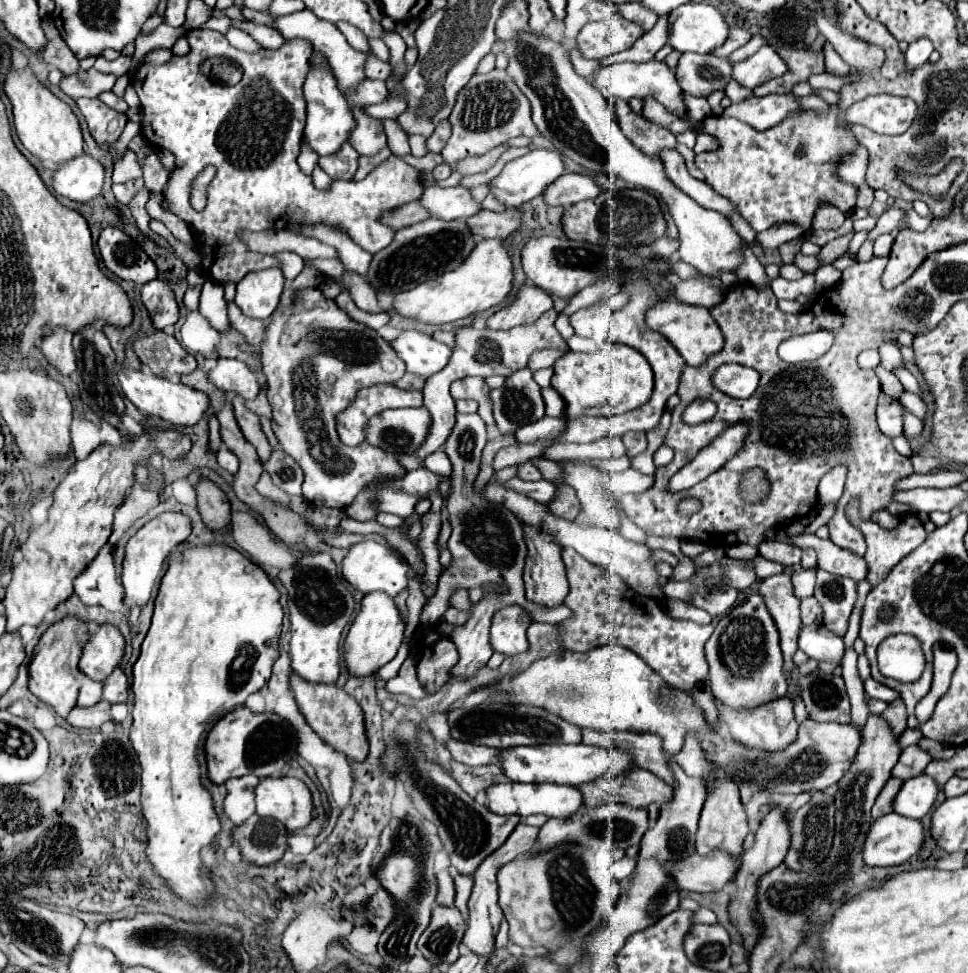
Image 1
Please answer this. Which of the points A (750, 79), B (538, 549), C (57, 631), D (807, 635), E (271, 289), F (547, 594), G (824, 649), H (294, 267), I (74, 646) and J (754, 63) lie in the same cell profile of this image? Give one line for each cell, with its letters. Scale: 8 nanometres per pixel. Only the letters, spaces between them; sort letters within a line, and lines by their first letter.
A J
B F
C I
D G
E
H

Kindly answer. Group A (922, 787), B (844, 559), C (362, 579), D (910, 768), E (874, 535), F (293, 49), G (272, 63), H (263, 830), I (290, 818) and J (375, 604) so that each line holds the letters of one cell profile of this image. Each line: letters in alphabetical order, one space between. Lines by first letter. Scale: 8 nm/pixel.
A
B
C
D
E
F G
H
I
J

